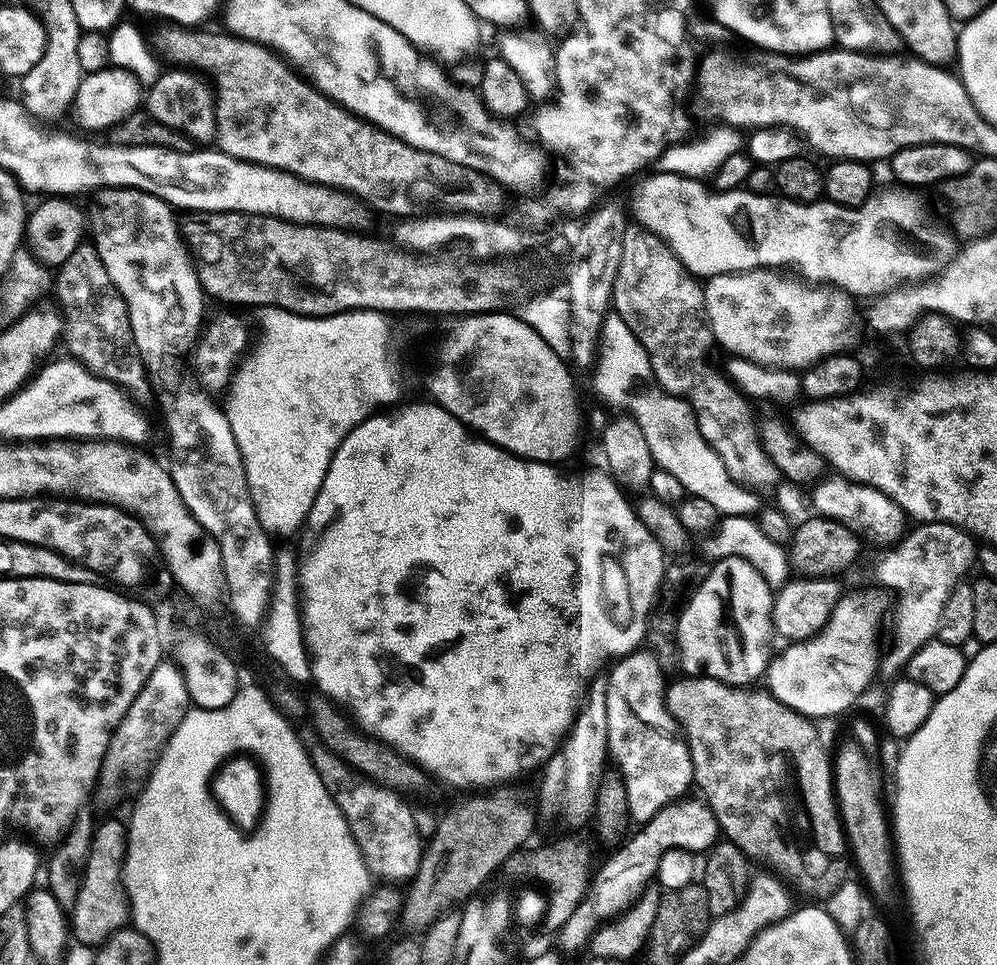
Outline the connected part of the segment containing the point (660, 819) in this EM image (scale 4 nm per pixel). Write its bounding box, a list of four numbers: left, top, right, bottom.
[572,798,718,941]

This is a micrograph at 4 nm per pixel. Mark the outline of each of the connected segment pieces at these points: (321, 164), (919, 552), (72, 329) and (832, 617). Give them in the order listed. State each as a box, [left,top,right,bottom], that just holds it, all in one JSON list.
[[150,23,506,218],[878,523,974,650],[54,242,154,396],[766,586,888,722]]

